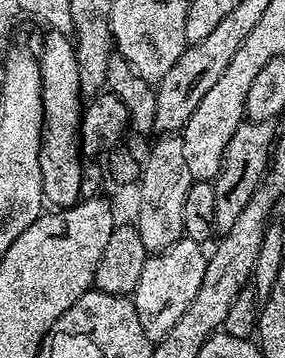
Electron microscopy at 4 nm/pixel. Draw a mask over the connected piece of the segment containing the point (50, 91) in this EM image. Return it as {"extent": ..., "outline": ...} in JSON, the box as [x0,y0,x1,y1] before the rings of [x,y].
{"extent":[39,30,83,202],"outline":[[[49,30],[44,34],[45,41],[41,44],[41,52],[39,51],[45,111],[39,150],[43,196],[46,201],[75,202],[80,199],[80,174],[83,163],[79,139],[83,111],[83,97],[79,86],[79,62],[75,58],[72,41],[66,33]]]}

